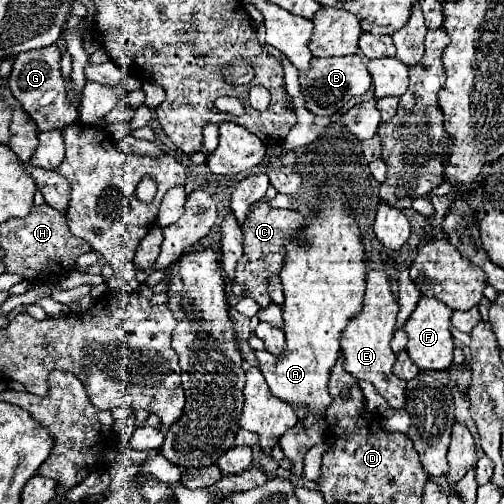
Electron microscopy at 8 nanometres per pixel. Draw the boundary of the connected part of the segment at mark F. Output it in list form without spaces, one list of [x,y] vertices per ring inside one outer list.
[[[426,295],[420,297],[418,307],[414,309],[414,313],[410,315],[410,319],[404,325],[404,331],[408,335],[406,351],[416,367],[420,367],[424,371],[430,371],[430,369],[442,371],[442,369],[450,367],[452,351],[454,351],[454,341],[450,335],[450,317],[452,317],[452,311],[444,303],[440,303],[438,299],[426,297]]]

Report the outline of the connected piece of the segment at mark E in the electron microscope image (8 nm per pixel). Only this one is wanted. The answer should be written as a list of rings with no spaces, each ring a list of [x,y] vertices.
[[[370,271],[366,277],[366,295],[364,295],[362,311],[354,315],[350,323],[344,327],[340,345],[344,353],[344,369],[356,379],[370,381],[392,409],[402,409],[406,403],[406,381],[398,379],[392,373],[396,355],[390,349],[390,339],[396,331],[396,315],[398,315],[398,307],[386,273]]]

